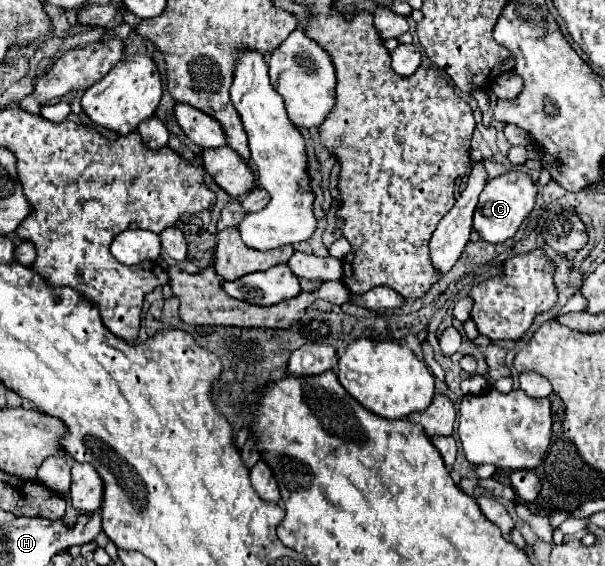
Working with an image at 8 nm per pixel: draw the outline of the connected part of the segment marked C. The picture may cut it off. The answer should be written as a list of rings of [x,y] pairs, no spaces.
[[[506,172],[486,184],[480,194],[480,202],[474,212],[474,230],[480,234],[480,240],[490,244],[504,242],[516,234],[524,218],[530,214],[536,200],[536,186],[524,172]]]

